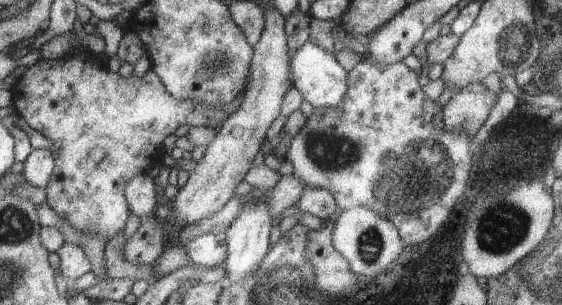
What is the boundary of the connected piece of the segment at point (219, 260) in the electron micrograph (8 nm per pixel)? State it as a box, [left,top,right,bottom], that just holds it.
[185,234,227,268]

